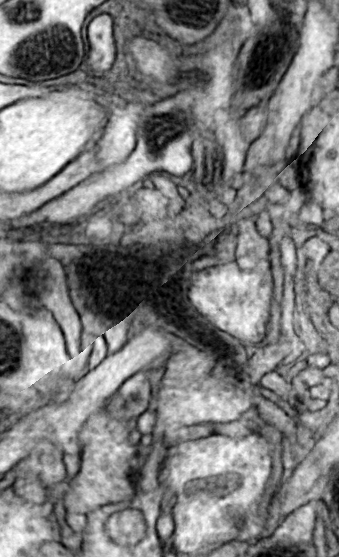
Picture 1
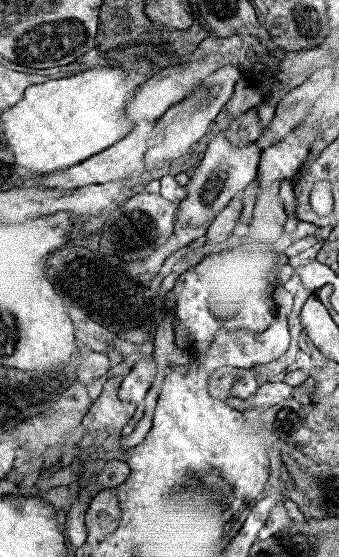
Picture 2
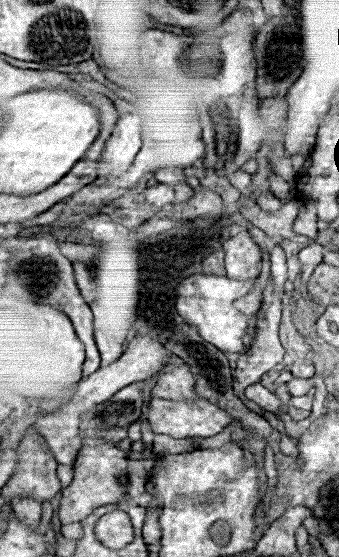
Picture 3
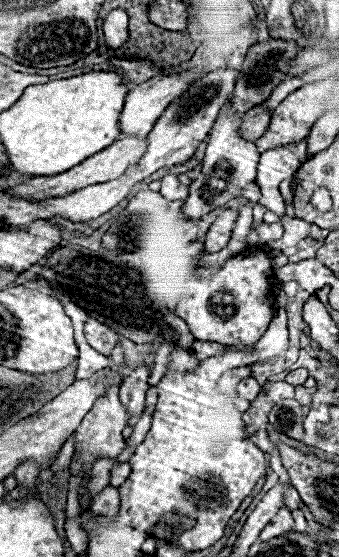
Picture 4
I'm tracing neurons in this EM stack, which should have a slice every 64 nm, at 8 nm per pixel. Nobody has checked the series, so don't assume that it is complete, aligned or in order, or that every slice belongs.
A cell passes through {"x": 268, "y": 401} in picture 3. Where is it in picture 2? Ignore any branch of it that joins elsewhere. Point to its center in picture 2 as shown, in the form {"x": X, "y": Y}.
{"x": 243, "y": 389}

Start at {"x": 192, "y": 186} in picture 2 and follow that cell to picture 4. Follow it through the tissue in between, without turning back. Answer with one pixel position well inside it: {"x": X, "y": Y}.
{"x": 230, "y": 163}

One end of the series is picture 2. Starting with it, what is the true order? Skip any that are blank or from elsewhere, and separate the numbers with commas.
2, 4, 1, 3

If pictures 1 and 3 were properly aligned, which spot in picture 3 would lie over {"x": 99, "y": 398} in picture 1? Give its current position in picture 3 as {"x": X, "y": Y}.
{"x": 93, "y": 404}

